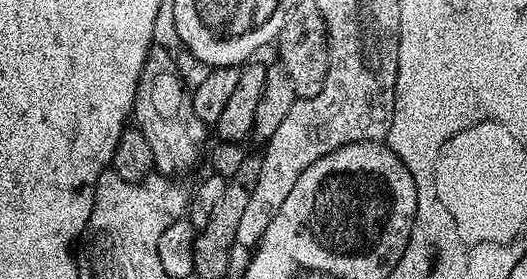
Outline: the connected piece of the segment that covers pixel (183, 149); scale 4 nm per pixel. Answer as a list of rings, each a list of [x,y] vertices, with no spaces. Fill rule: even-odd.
[[[159,45],[152,46],[141,69],[135,94],[133,123],[141,133],[145,133],[145,141],[149,141],[149,149],[153,149],[155,171],[160,175],[183,177],[202,155],[204,158],[208,146],[208,124],[203,123],[194,112],[192,92],[183,84],[174,57]]]

